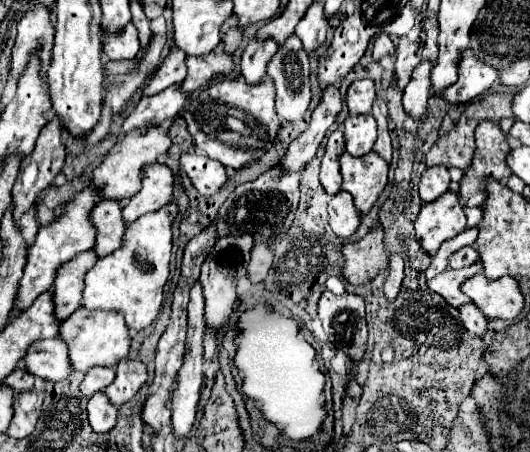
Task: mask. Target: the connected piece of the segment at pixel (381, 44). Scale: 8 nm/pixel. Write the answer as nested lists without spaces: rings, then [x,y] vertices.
[[[382,33],[382,35],[376,37],[372,51],[374,51],[374,53],[372,53],[374,61],[380,61],[380,59],[386,57],[386,55],[394,55],[394,53],[396,53],[396,47],[394,47],[394,43],[390,41],[390,37]]]

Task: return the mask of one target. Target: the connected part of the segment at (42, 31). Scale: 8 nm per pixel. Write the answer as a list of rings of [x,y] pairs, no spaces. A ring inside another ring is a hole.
[[[38,5],[30,9],[18,23],[18,35],[10,61],[10,73],[16,81],[26,71],[34,55],[40,57],[40,75],[46,77],[52,55],[52,39],[54,39],[54,27],[50,23],[50,17],[52,13],[46,7]]]

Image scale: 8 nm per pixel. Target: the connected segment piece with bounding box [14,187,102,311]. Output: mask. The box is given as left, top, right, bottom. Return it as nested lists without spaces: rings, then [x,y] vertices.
[[[86,187],[82,193],[78,193],[66,207],[66,213],[62,217],[58,217],[52,225],[48,227],[40,227],[38,235],[36,235],[36,243],[32,245],[32,249],[28,251],[28,263],[24,267],[24,277],[20,279],[20,289],[18,289],[18,299],[16,299],[16,307],[20,311],[28,309],[32,305],[32,301],[48,291],[56,279],[58,269],[72,261],[78,253],[88,251],[94,247],[96,243],[96,227],[90,221],[90,213],[96,207],[96,203],[102,199],[102,191],[96,187]]]

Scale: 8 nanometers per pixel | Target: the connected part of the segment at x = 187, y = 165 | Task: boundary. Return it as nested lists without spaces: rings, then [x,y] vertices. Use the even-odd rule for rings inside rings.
[[[184,153],[180,157],[180,165],[182,165],[182,171],[190,177],[192,185],[204,197],[216,195],[226,185],[226,181],[228,181],[226,169],[220,163],[204,157],[204,155]]]

